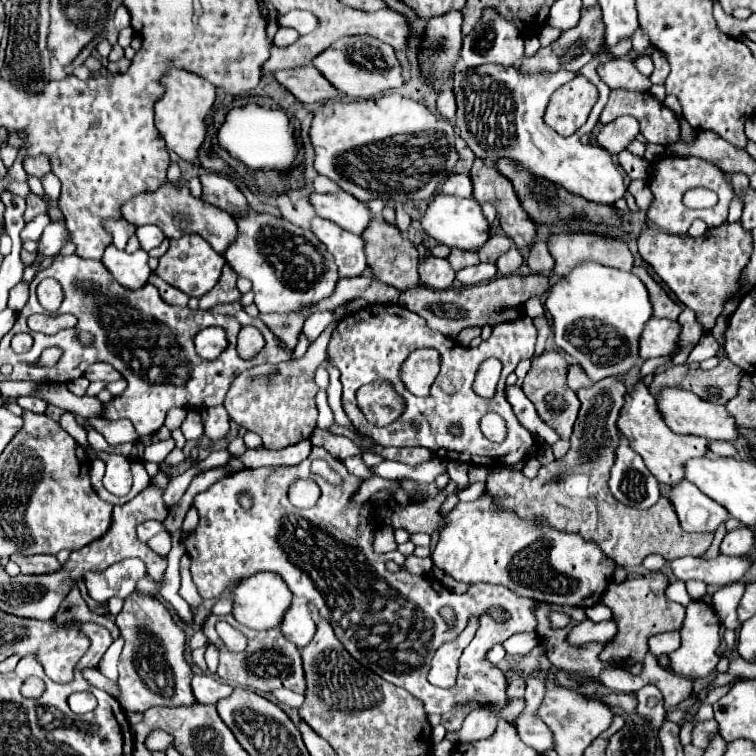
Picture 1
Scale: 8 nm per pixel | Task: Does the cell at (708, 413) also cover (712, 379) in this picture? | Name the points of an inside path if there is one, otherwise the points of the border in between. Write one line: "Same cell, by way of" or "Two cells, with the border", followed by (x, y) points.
Two cells, with the border (655, 395), (663, 387), (669, 386), (689, 390), (702, 398), (702, 400), (725, 405)

